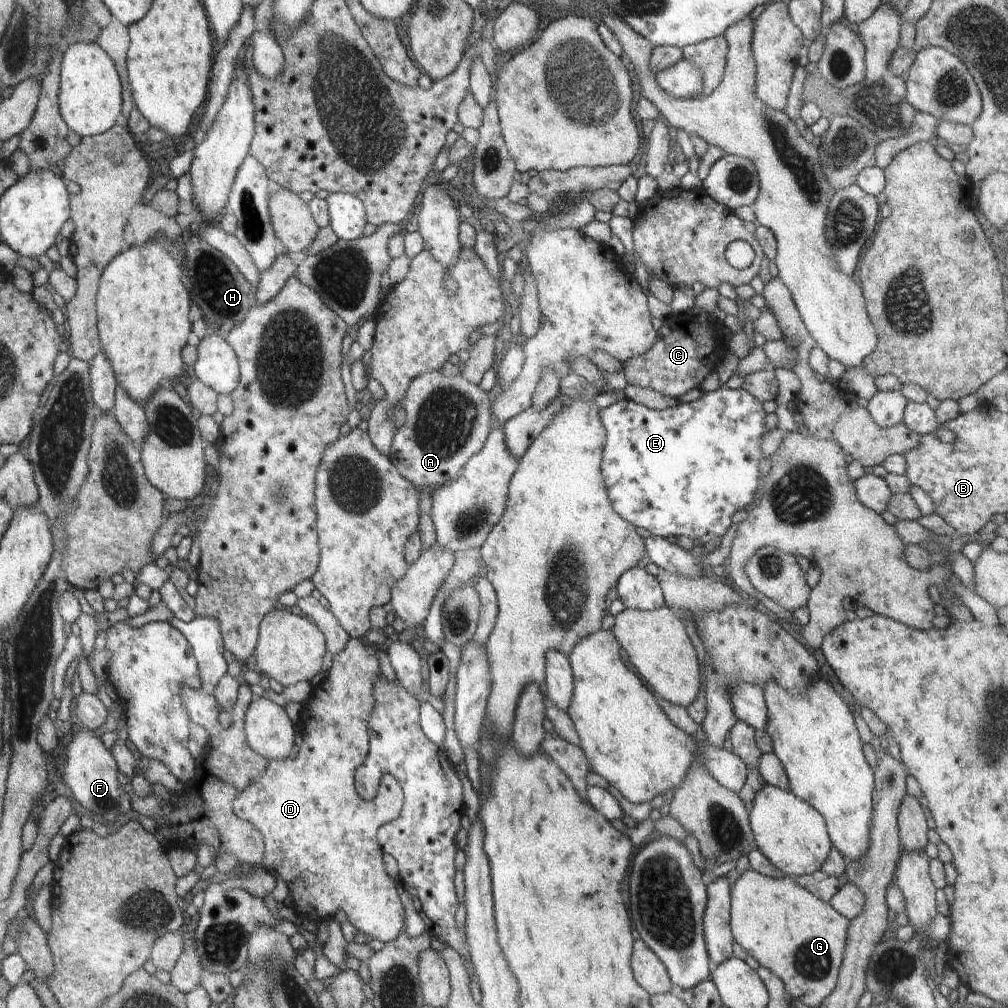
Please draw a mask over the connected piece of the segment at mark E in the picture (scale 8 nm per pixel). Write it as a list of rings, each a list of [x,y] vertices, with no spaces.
[[[720,388],[719,390],[704,393],[704,395],[690,403],[680,403],[672,408],[665,410],[648,409],[636,402],[627,399],[618,400],[616,404],[612,404],[607,408],[600,409],[598,418],[606,430],[604,436],[604,446],[602,446],[602,461],[600,462],[600,474],[602,474],[602,482],[606,486],[606,492],[612,504],[612,509],[620,518],[626,520],[634,527],[644,528],[652,535],[660,536],[668,539],[669,536],[688,536],[692,540],[703,539],[700,544],[710,544],[709,540],[717,536],[725,536],[727,530],[732,526],[732,516],[739,510],[747,510],[758,497],[760,491],[760,483],[762,474],[759,472],[758,465],[763,459],[762,450],[760,450],[760,439],[767,433],[764,419],[767,414],[764,412],[763,404],[758,402],[754,396],[750,395],[746,390],[731,390],[728,388]]]

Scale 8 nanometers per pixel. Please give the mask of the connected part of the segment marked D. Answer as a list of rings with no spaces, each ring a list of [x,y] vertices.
[[[351,637],[347,643],[346,648],[332,656],[332,666],[328,670],[328,675],[317,686],[313,687],[310,696],[303,703],[303,710],[300,714],[300,727],[301,733],[299,733],[299,747],[298,756],[296,758],[288,758],[285,760],[267,760],[268,766],[266,770],[260,774],[258,782],[254,780],[247,788],[244,788],[232,802],[233,812],[244,822],[248,822],[250,826],[254,826],[258,830],[258,834],[262,834],[262,840],[264,844],[264,854],[262,854],[262,860],[258,864],[248,864],[248,862],[239,862],[237,876],[243,877],[247,875],[249,882],[251,878],[260,874],[272,876],[276,882],[282,880],[285,882],[288,888],[288,896],[292,898],[291,907],[295,910],[298,916],[302,917],[305,922],[312,920],[312,922],[318,924],[320,921],[329,920],[334,917],[337,911],[344,911],[349,918],[350,924],[354,926],[362,934],[372,937],[382,943],[390,943],[396,940],[400,934],[406,930],[405,920],[405,908],[399,899],[397,892],[390,874],[386,872],[383,851],[380,844],[377,842],[377,831],[386,823],[394,821],[400,815],[403,808],[405,799],[403,796],[402,788],[400,784],[394,779],[392,774],[382,774],[378,791],[376,796],[372,799],[362,799],[355,790],[355,772],[364,763],[364,760],[369,754],[369,730],[368,720],[372,715],[372,708],[374,708],[374,696],[372,696],[372,690],[374,690],[374,684],[378,682],[378,678],[381,678],[382,667],[378,664],[378,656],[376,656],[377,649],[364,640],[358,640]]]

